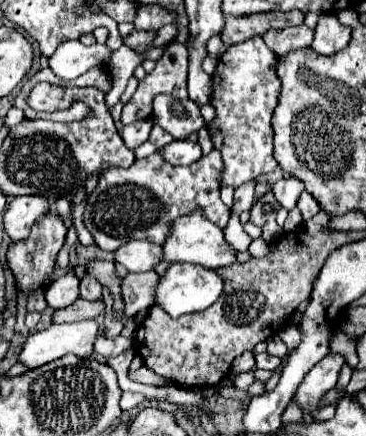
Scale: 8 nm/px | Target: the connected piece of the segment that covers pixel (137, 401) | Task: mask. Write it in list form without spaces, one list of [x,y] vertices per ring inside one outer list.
[[[124,391],[119,403],[122,410],[132,410],[143,405],[146,400],[147,399],[140,393]]]

